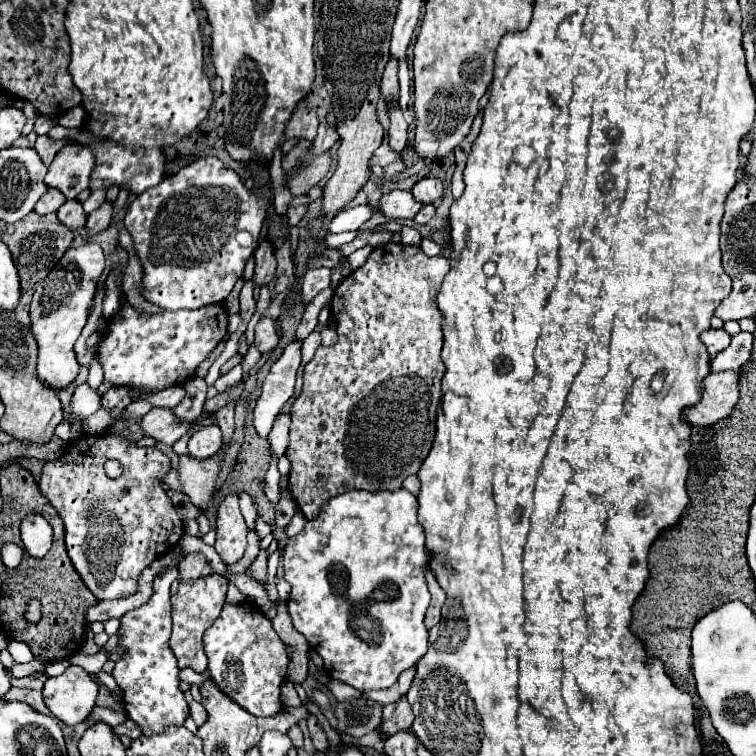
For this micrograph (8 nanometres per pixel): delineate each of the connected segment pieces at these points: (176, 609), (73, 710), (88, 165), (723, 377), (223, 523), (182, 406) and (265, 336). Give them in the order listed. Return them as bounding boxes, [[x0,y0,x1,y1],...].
[[170,573,228,673],[42,665,98,725],[44,143,96,199],[682,373,738,427],[214,493,246,565],[172,377,206,423],[254,317,278,353]]

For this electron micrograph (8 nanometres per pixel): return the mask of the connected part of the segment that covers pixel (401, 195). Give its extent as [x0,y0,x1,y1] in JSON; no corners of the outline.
[378,191,422,219]

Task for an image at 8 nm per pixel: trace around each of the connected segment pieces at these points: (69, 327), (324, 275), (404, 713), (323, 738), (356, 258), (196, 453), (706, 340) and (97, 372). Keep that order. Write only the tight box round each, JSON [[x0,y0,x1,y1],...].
[[30,241,106,387],[302,269,330,307],[382,695,414,737],[307,714,329,752],[348,245,370,269],[188,425,222,459],[700,329,730,357],[88,355,102,389]]

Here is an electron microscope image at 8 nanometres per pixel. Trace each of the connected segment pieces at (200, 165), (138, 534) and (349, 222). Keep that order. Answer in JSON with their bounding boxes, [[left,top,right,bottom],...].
[[124,157,272,311],[40,435,184,599],[328,205,372,233]]

